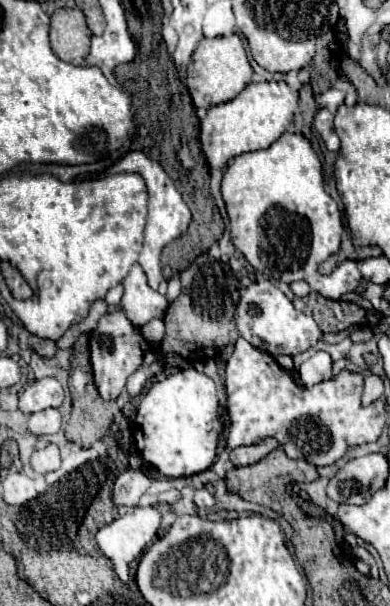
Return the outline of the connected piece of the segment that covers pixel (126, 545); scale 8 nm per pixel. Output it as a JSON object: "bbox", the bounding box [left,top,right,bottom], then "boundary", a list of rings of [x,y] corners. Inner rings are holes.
{"bbox":[96,507,160,583],"boundary":[[[136,507],[134,511],[122,515],[122,517],[116,517],[112,523],[100,527],[100,531],[96,533],[98,549],[102,555],[106,555],[112,561],[114,571],[122,583],[128,583],[128,579],[130,579],[128,565],[136,557],[140,557],[140,553],[146,549],[148,543],[152,543],[158,537],[158,529],[160,529],[160,513],[156,507]]]}

